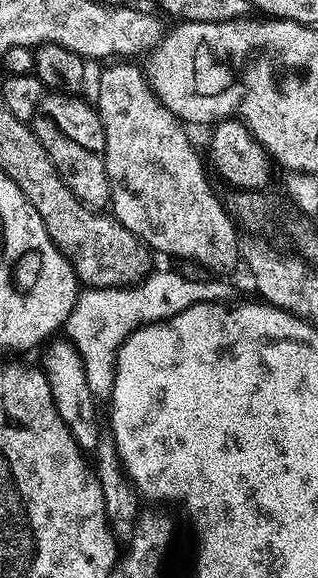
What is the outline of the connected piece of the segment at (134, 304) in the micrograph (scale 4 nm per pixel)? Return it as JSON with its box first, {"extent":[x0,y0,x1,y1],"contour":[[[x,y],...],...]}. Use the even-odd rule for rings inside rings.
{"extent":[65,271,238,400],"contour":[[[153,271],[134,286],[119,289],[84,288],[65,324],[65,331],[84,361],[87,383],[93,396],[108,400],[114,389],[117,351],[135,330],[144,325],[169,320],[187,307],[205,302],[228,304],[238,297],[234,287],[225,281],[187,279],[173,271]]]}

